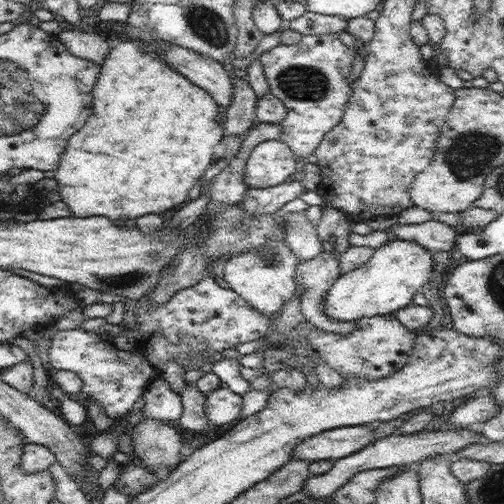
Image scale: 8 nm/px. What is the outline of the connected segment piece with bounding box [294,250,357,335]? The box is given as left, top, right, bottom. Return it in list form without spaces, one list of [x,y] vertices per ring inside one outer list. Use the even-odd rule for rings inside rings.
[[[323,250],[312,260],[298,261],[298,264],[296,265],[296,276],[294,276],[294,281],[296,281],[296,285],[302,288],[299,305],[301,306],[301,312],[305,318],[320,330],[347,335],[355,329],[357,321],[331,319],[326,314],[325,302],[323,301],[325,300],[325,296],[327,296],[327,292],[330,291],[330,288],[332,288],[332,285],[334,285],[334,282],[340,276],[339,256],[340,253],[326,252]]]

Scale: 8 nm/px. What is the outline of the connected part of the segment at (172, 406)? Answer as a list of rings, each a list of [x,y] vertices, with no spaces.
[[[158,378],[152,381],[144,391],[146,403],[142,408],[143,420],[160,420],[160,422],[178,421],[182,417],[183,402],[168,383]]]

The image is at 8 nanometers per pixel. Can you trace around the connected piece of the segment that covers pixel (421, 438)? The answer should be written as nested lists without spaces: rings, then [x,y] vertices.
[[[448,426],[444,432],[420,432],[412,434],[401,434],[395,432],[386,437],[376,439],[374,442],[367,444],[357,453],[349,454],[344,458],[334,462],[333,467],[326,474],[310,474],[303,486],[303,491],[315,498],[330,497],[331,494],[338,490],[353,474],[363,470],[373,468],[388,468],[400,464],[410,464],[416,466],[423,460],[439,454],[448,454],[462,450],[470,443],[478,443],[478,434],[472,430],[455,429]]]

